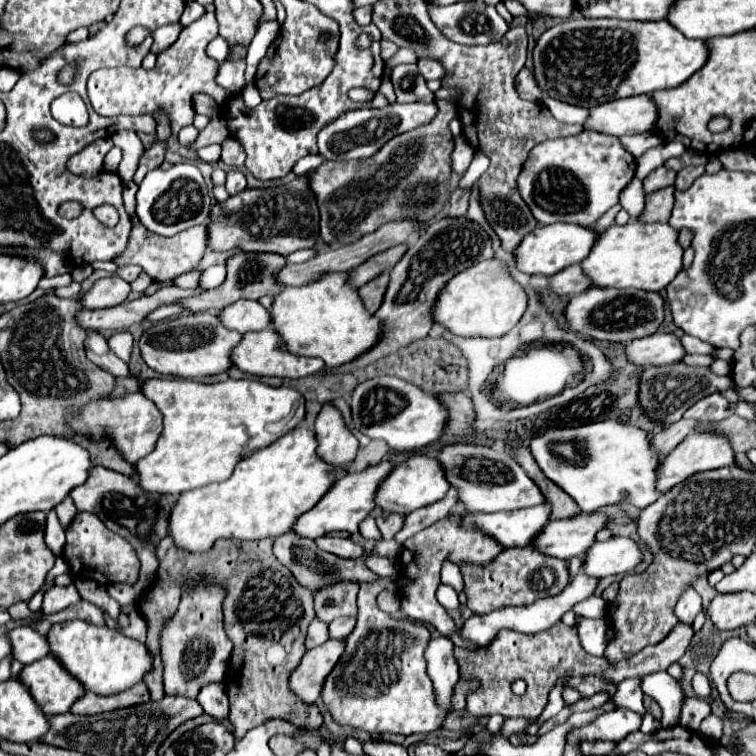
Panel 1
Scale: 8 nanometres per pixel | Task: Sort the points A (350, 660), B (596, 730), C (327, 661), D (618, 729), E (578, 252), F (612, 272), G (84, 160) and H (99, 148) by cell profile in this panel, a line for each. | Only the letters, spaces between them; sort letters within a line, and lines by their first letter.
A
B D
C
E
F
G H

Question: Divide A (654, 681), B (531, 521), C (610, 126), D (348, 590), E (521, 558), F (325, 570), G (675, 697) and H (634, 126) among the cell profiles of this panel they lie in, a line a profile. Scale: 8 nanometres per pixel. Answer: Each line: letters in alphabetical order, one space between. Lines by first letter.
A G
B
C H
D
E
F

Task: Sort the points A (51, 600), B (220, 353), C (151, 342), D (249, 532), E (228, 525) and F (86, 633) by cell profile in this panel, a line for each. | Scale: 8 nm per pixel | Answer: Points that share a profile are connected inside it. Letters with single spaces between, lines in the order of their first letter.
A
B C
D E
F

